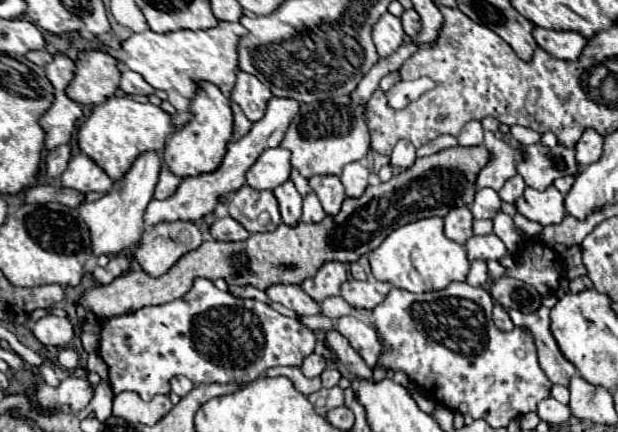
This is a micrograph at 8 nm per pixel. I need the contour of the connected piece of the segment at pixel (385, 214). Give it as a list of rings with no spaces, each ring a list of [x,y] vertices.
[[[457,145],[435,155],[417,159],[413,167],[391,177],[391,181],[379,183],[377,187],[367,187],[359,199],[345,199],[345,221],[341,227],[335,223],[333,217],[325,217],[321,223],[315,225],[299,223],[299,243],[295,237],[295,255],[291,255],[291,259],[285,259],[281,251],[269,251],[269,247],[263,247],[269,243],[269,235],[265,233],[253,233],[249,239],[237,243],[203,243],[201,247],[185,253],[161,277],[149,277],[145,271],[127,271],[107,285],[97,285],[85,291],[77,305],[83,305],[87,311],[93,311],[93,315],[97,315],[99,319],[109,319],[113,315],[125,315],[147,305],[161,305],[179,299],[189,291],[195,277],[205,277],[211,281],[221,277],[227,281],[227,285],[253,285],[261,291],[279,283],[301,283],[307,277],[313,277],[325,263],[359,261],[359,257],[377,249],[391,231],[405,223],[413,223],[417,219],[433,215],[445,217],[453,207],[471,205],[473,195],[477,191],[477,175],[481,167],[485,167],[487,159],[489,153],[483,145]]]

